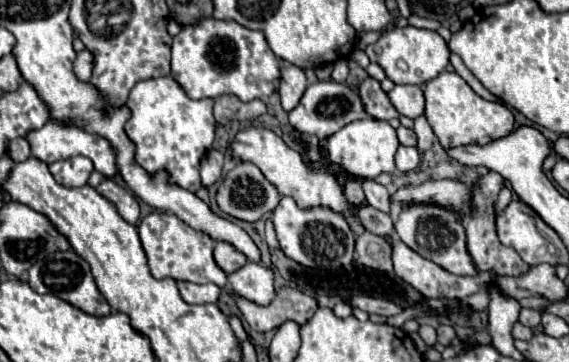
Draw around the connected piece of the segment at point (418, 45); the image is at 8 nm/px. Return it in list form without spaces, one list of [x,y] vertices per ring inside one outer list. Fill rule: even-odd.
[[[414,26],[406,28],[394,28],[382,34],[382,38],[372,46],[366,46],[364,50],[370,58],[370,62],[376,62],[384,68],[386,76],[396,84],[426,84],[430,78],[436,78],[440,72],[448,66],[448,46],[442,40],[442,36],[434,30],[422,30]],[[404,64],[404,68],[402,68]]]

